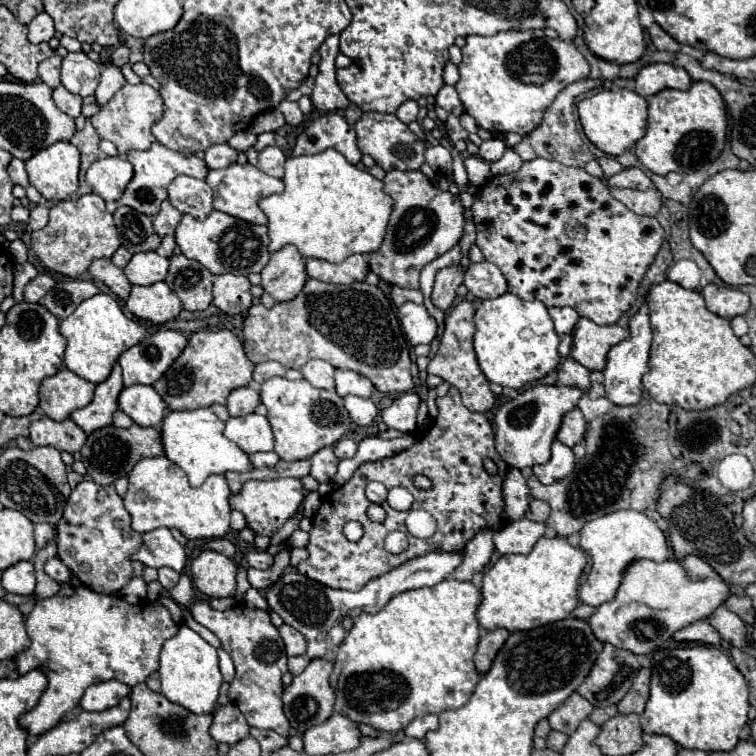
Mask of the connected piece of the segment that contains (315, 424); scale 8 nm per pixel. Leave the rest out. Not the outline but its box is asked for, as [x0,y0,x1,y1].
[260,378,350,460]

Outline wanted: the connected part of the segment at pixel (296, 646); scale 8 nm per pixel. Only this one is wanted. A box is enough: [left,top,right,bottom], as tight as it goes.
[280,624,306,656]

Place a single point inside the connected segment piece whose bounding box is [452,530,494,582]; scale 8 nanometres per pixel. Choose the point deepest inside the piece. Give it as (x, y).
(477, 553)

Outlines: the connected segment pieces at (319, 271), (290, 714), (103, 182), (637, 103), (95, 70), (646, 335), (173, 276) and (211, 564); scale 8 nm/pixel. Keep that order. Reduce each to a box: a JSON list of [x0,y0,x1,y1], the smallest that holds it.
[[306,254,370,284],[282,660,334,734],[86,156,134,202],[578,88,648,156],[62,52,100,96],[604,306,652,406],[164,254,214,310],[192,550,238,598]]

